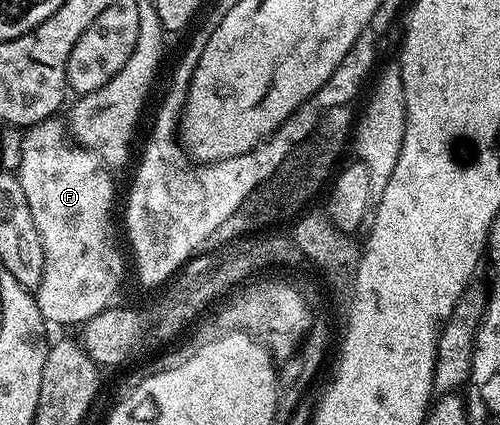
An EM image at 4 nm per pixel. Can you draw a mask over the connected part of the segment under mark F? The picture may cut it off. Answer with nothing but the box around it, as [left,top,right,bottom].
[16,119,122,325]

